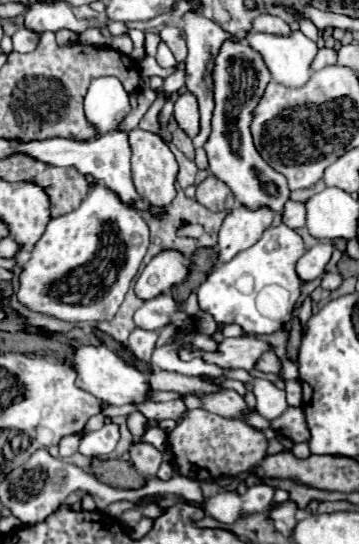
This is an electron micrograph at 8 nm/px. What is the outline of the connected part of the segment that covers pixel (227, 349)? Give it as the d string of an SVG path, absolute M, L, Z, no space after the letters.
M241 336L241 338L225 338L225 340L221 340L217 344L217 350L213 350L213 352L181 348L179 358L181 360L191 360L191 358L199 356L205 362L217 364L225 372L235 370L235 368L251 370L253 364L257 362L259 354L263 354L263 350L271 350L271 346L267 342L255 338L255 336Z

